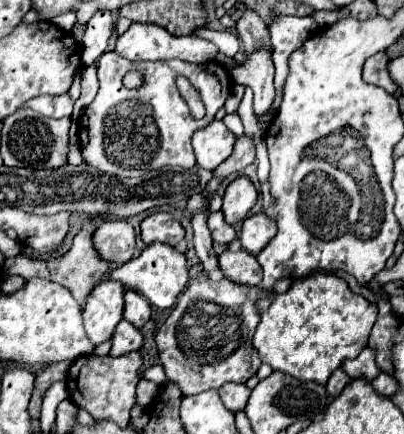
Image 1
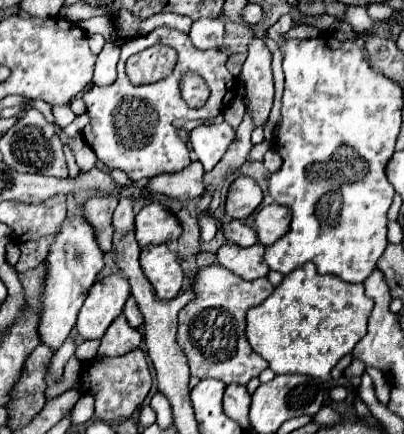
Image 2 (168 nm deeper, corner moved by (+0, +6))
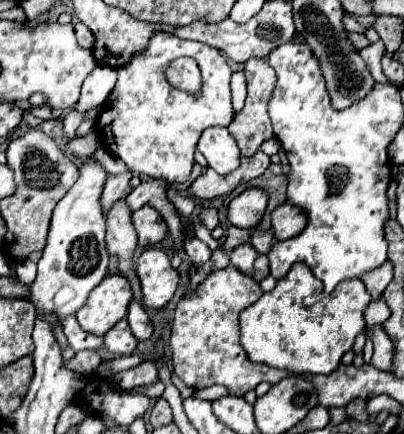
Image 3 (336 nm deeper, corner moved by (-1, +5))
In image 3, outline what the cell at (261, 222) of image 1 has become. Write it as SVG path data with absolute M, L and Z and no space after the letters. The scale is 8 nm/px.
M283 202L271 212L271 226L277 240L287 240L297 236L307 224L307 216L301 208L293 206L291 202Z

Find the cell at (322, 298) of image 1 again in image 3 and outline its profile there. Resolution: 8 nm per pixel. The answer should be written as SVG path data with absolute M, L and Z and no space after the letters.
M297 262L285 278L277 280L277 286L271 292L265 292L255 304L241 312L241 346L251 362L261 362L293 374L331 374L339 366L341 356L353 348L355 338L365 332L365 310L369 302L371 296L361 280L339 282L331 294L325 294L323 282L311 274L307 264Z

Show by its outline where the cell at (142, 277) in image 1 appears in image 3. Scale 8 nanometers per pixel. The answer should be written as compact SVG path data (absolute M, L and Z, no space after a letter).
M159 248L143 250L135 268L143 288L143 304L149 310L161 310L179 288L181 274L171 266L169 256Z

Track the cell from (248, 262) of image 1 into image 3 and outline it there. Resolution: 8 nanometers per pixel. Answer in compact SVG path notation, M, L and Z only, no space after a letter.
M241 244L241 246L233 248L229 254L229 260L237 270L241 270L243 274L251 276L258 282L270 274L267 256L259 254L255 248L251 248L251 244Z

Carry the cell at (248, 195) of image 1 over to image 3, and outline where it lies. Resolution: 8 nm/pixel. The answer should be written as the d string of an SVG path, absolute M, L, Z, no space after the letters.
M247 188L229 204L229 222L237 228L255 228L267 208L267 192L261 188Z

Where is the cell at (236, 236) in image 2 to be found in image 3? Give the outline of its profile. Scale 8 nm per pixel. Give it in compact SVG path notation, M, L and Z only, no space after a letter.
M253 228L251 230L251 238L249 238L249 244L261 252L261 254L267 254L269 248L271 248L271 242L273 242L273 234L271 232L263 232L259 228Z

